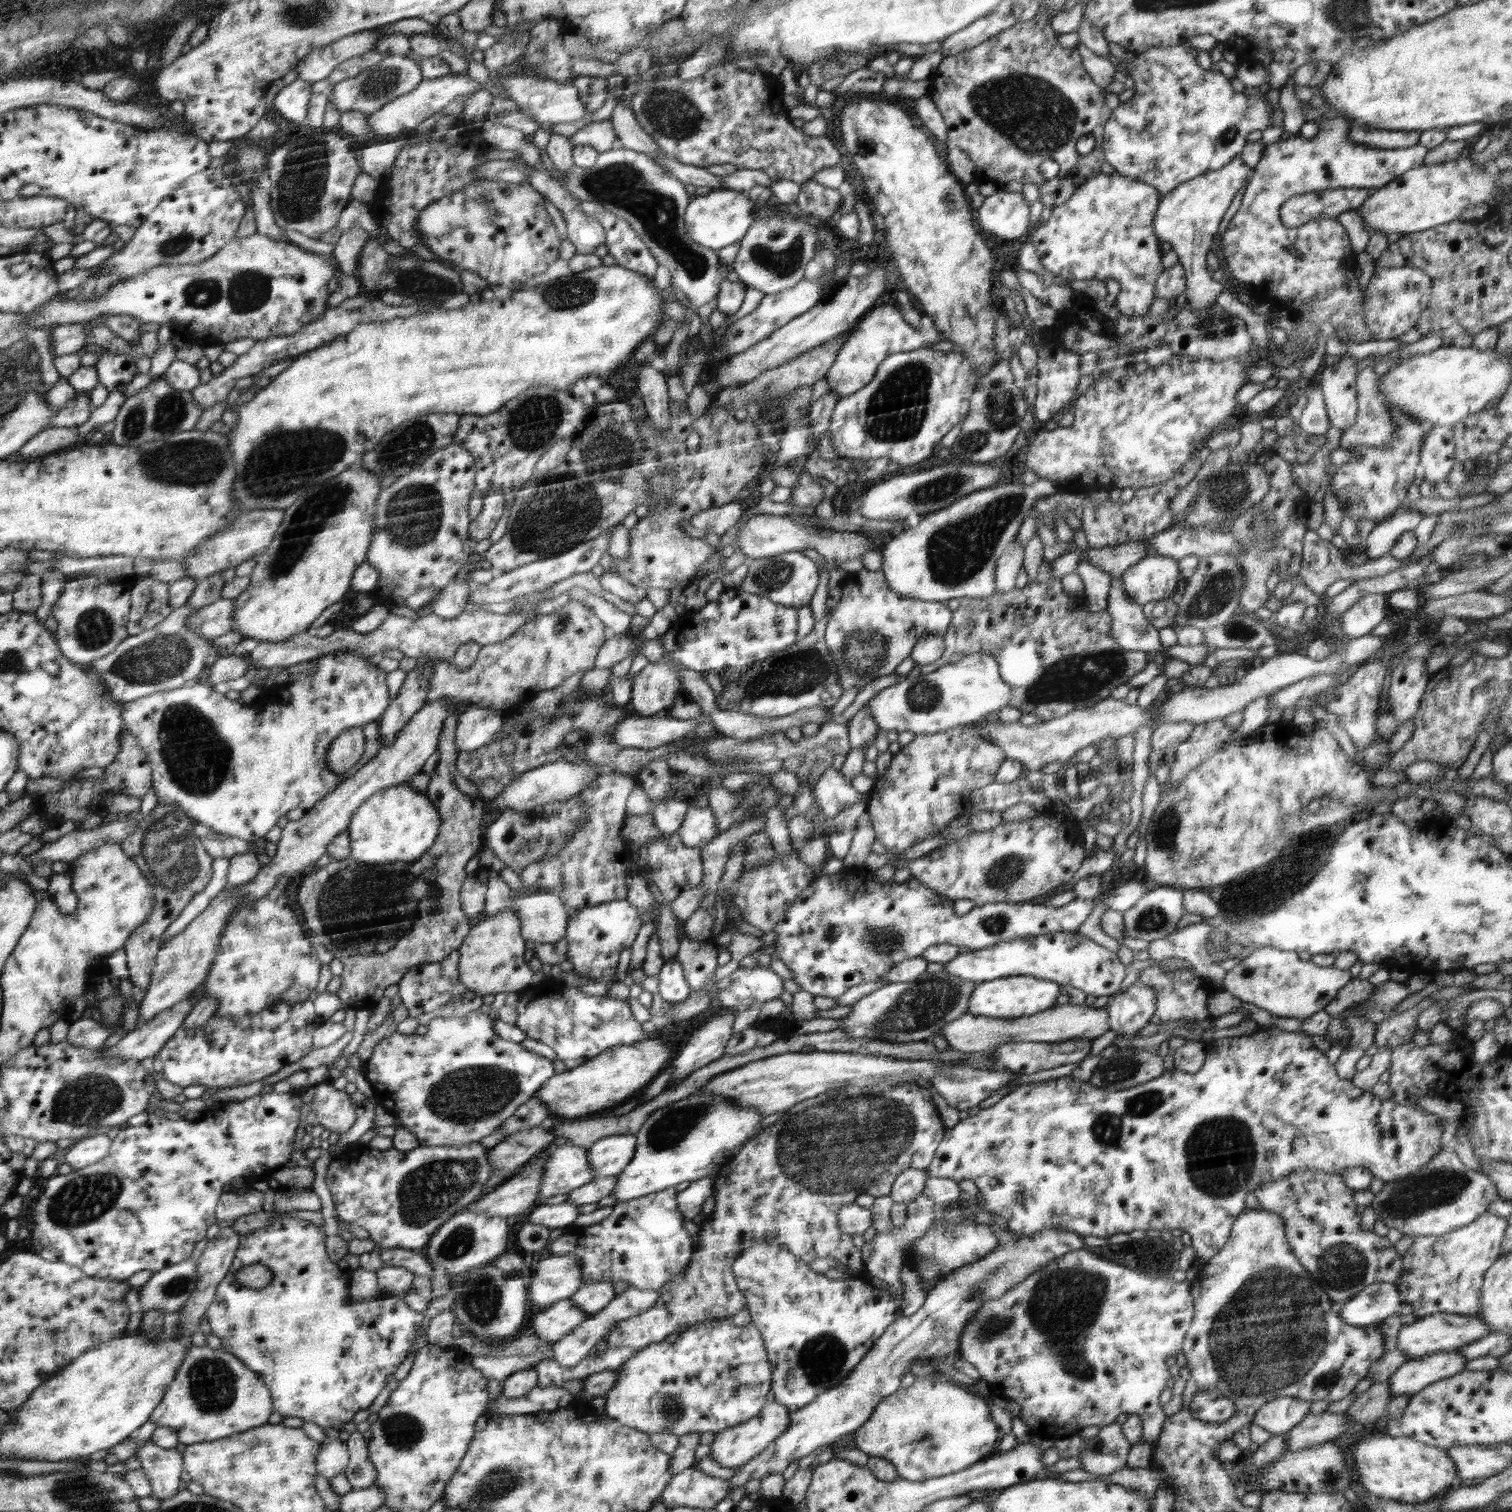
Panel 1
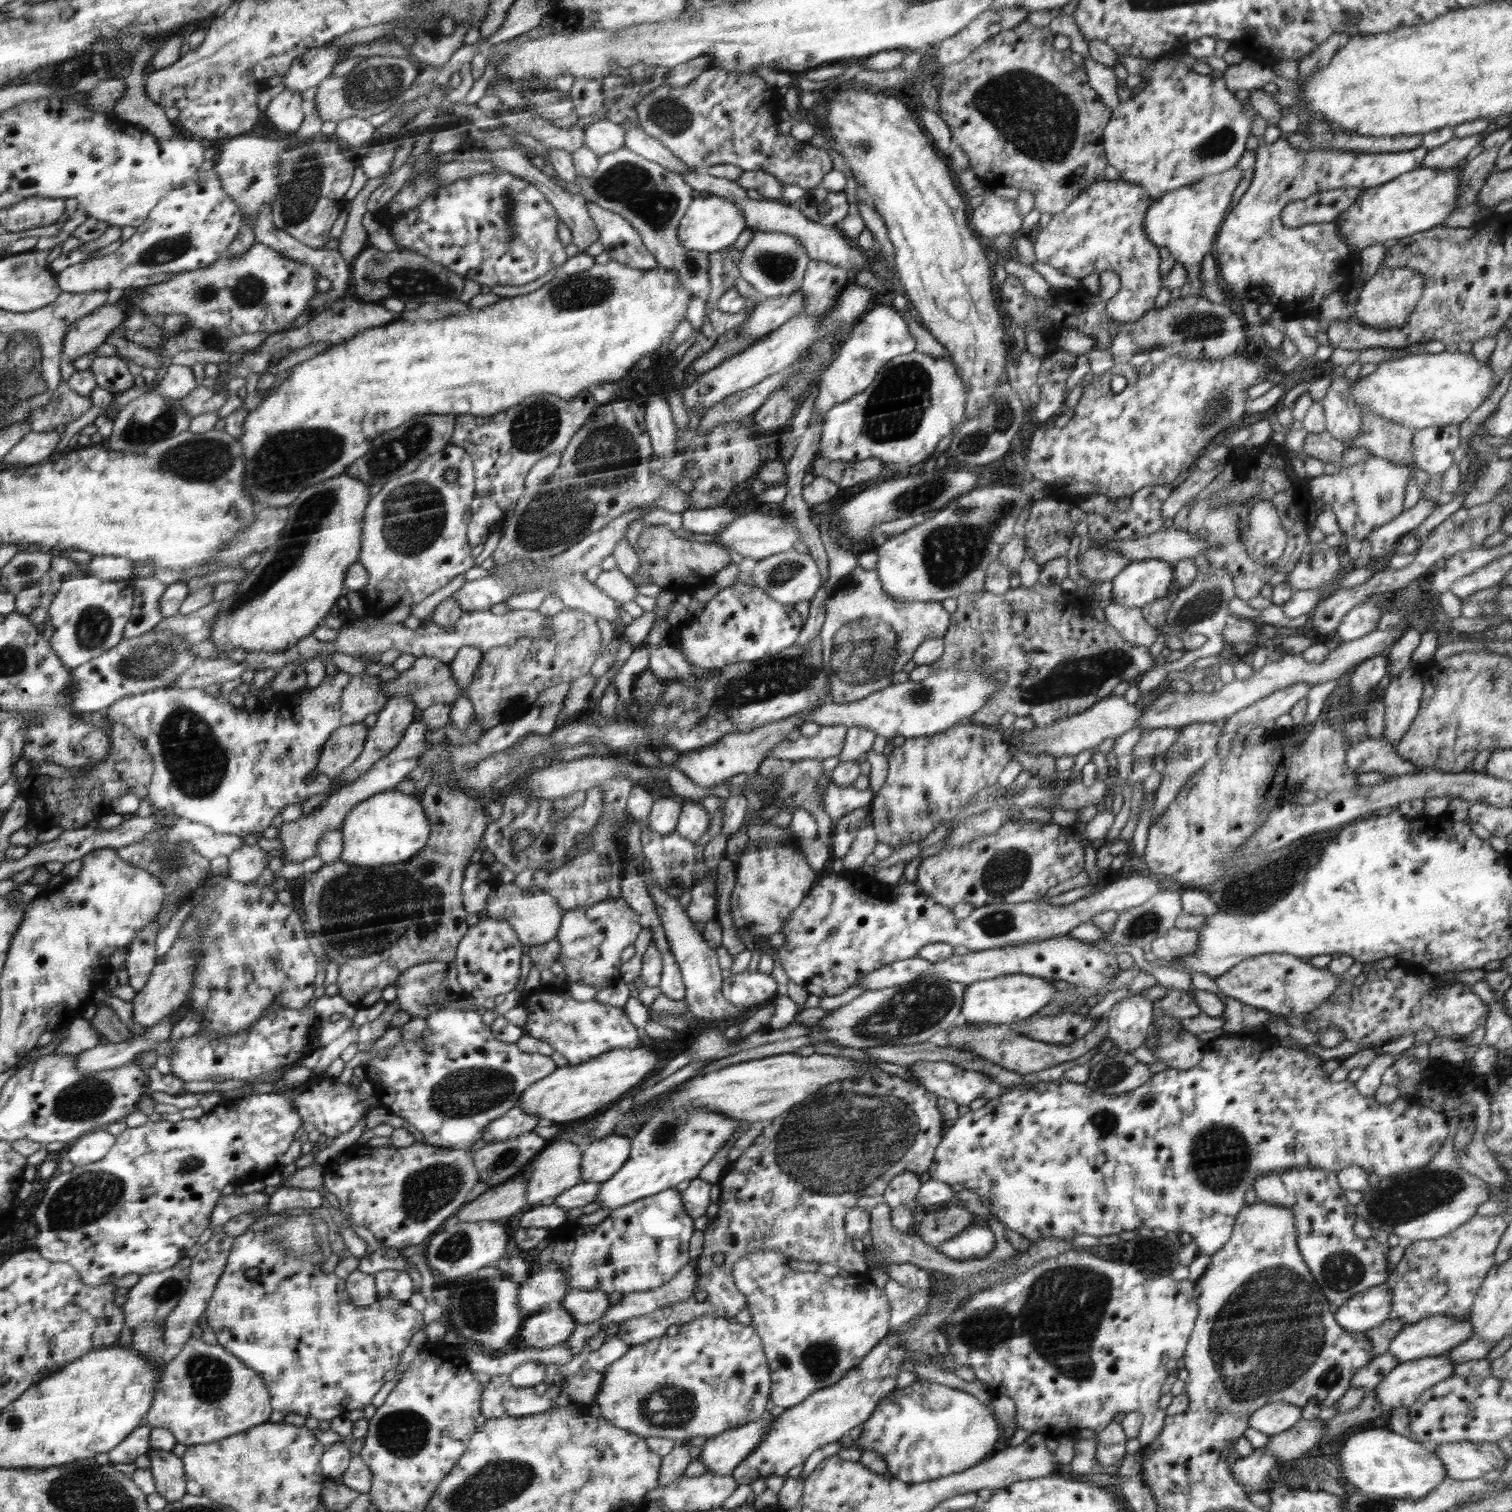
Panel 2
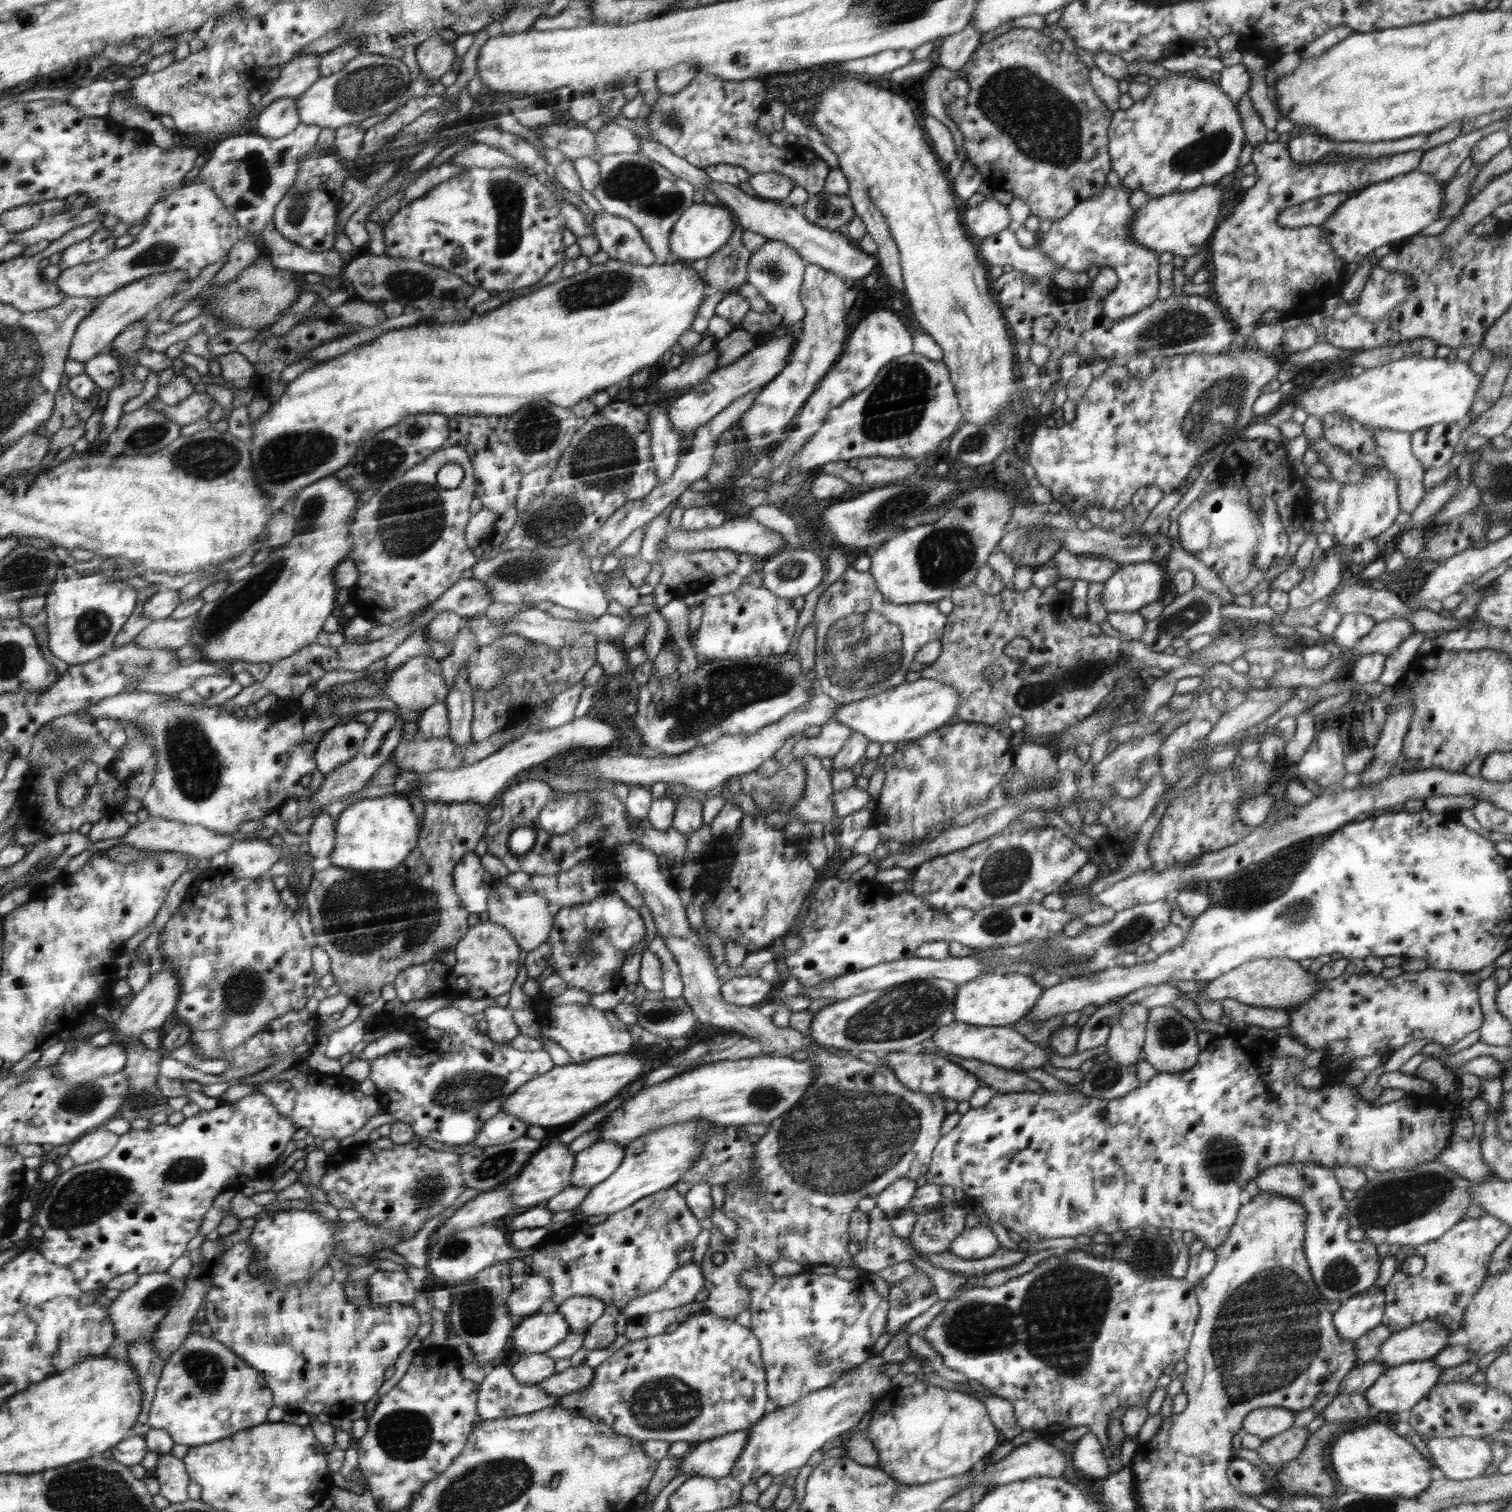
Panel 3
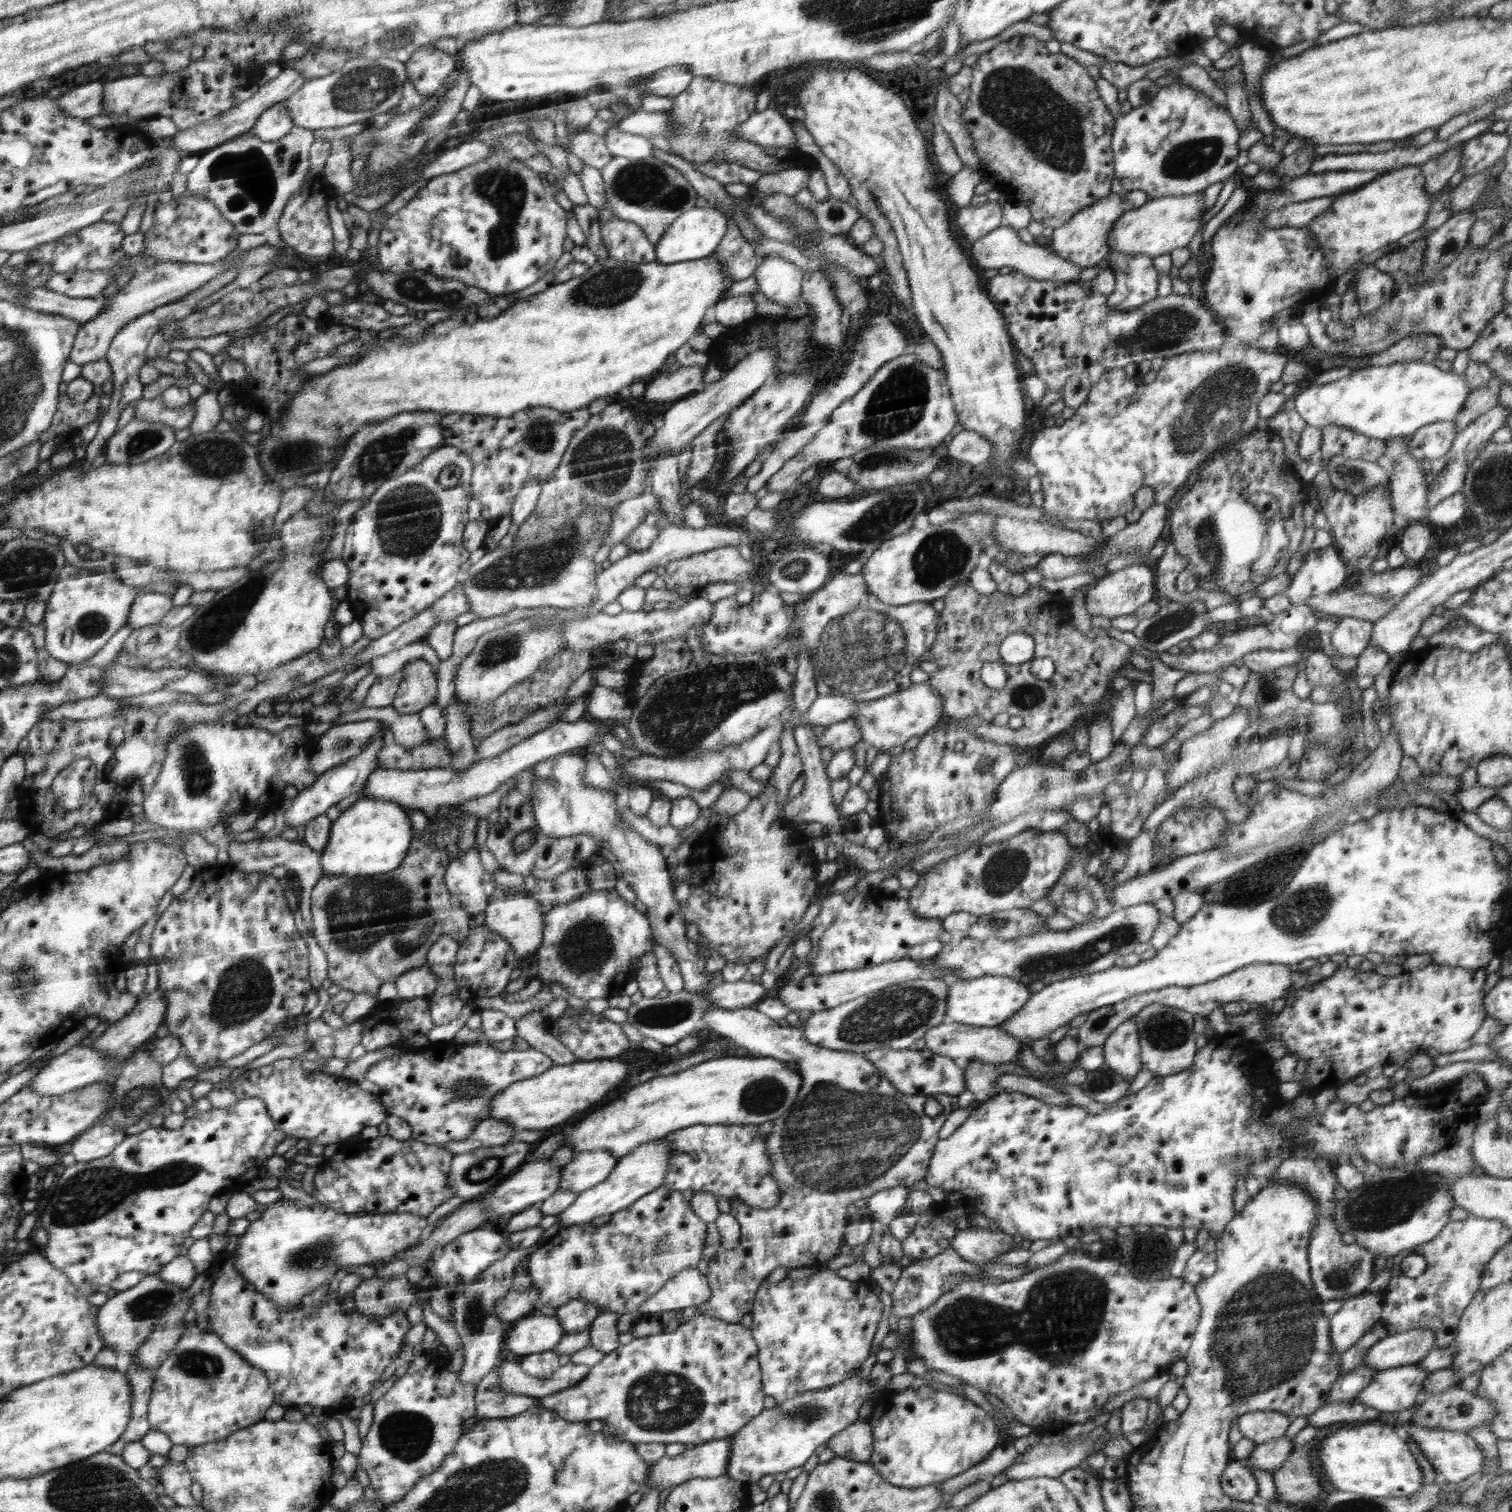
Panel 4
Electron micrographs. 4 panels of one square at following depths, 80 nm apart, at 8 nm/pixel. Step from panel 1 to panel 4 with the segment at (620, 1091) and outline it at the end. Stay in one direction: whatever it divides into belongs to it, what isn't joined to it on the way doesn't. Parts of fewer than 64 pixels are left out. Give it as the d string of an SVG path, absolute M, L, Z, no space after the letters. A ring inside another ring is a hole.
M618 1057L576 1061L568 1065L554 1065L541 1075L521 1080L498 1092L492 1102L489 1118L497 1118L518 1130L542 1130L556 1126L596 1102L600 1102L610 1090L614 1090L628 1074L626 1062Z

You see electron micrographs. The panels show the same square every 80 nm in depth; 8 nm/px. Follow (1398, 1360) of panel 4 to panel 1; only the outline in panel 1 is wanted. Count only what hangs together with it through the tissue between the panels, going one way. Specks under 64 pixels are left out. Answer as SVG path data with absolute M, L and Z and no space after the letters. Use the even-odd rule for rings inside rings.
M1434 1313L1417 1321L1405 1324L1398 1333L1396 1348L1407 1358L1418 1359L1420 1357L1442 1351L1459 1350L1469 1342L1494 1332L1481 1318L1452 1313Z

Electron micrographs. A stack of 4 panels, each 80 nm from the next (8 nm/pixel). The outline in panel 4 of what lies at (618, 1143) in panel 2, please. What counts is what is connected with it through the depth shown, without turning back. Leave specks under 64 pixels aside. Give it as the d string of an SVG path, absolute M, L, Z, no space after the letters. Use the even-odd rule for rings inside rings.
M603 1148L578 1152L565 1165L559 1190L571 1190L574 1194L584 1192L606 1179L617 1162L618 1158Z

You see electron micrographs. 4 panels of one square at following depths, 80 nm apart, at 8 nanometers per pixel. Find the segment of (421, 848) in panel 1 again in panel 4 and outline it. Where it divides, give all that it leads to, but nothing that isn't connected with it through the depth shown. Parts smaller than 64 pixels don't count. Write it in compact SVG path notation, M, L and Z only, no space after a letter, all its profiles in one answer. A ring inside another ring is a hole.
M358 799L332 821L328 844L319 858L323 874L377 875L393 871L404 862L410 843L410 820L404 804L394 800Z

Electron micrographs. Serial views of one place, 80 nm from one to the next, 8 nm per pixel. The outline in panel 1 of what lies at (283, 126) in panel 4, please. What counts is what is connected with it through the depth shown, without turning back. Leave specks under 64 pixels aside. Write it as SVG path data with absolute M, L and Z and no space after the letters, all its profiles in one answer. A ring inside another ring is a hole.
M296 78L292 84L283 87L276 94L273 101L274 110L288 122L304 123L312 99L312 85Z

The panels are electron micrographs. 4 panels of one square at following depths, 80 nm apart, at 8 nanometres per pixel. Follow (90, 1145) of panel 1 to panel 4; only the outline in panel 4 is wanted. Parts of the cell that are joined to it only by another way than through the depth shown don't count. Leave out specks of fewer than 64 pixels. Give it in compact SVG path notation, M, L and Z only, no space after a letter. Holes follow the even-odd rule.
M99 1124L89 1128L72 1143L72 1156L78 1162L90 1162L108 1156L122 1142L125 1133L116 1127Z

